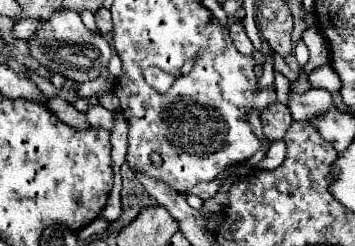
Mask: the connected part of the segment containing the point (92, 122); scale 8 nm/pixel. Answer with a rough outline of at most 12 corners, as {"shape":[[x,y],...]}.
{"shape":[[95,104],[85,110],[89,126],[113,130],[113,112]]}

